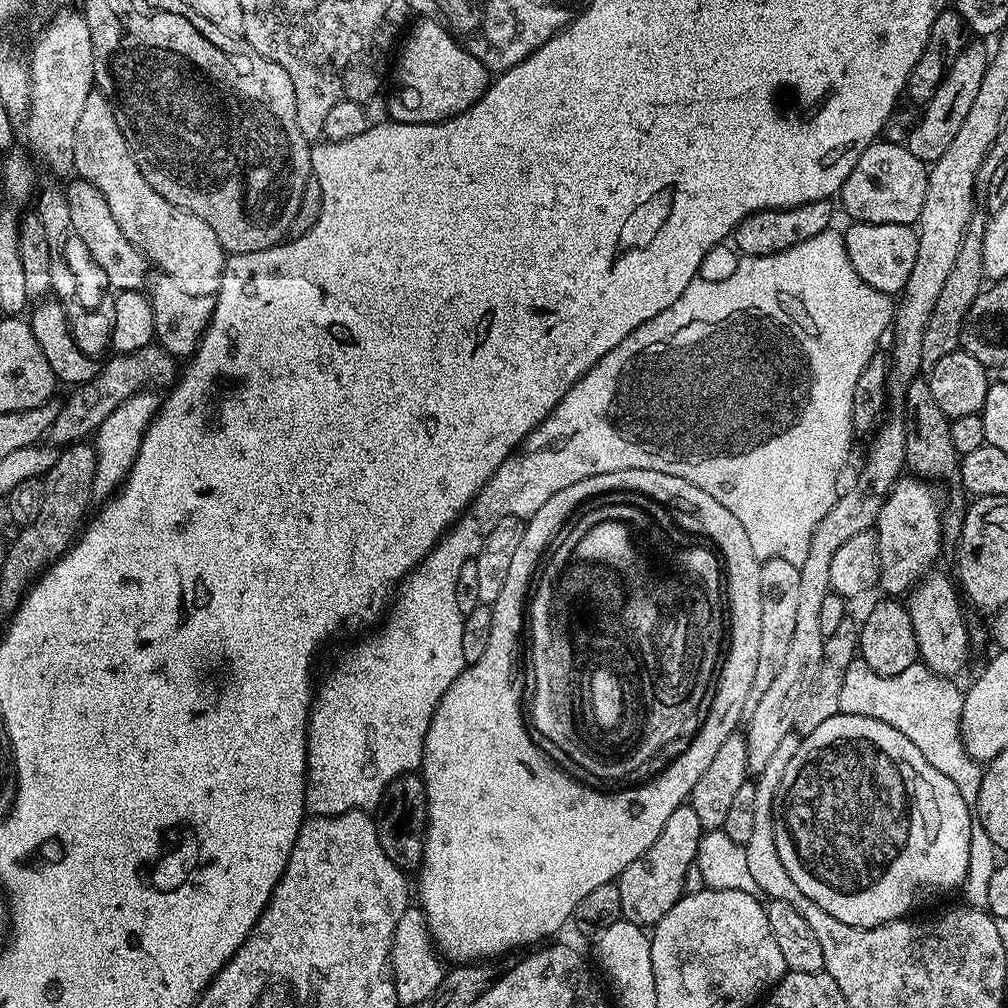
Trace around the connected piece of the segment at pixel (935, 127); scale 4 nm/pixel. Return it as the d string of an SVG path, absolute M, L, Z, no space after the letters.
M969 42L965 48L960 49L960 53L949 64L934 98L930 98L930 102L923 105L920 123L914 126L906 141L906 146L910 154L914 154L914 158L925 162L934 162L942 158L950 142L954 142L970 106L974 106L978 86L982 86L982 78L986 74L990 59L989 53L984 53L983 46L976 43L980 42Z

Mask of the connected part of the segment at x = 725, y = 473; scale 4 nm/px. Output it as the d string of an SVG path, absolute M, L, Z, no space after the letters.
M829 230L822 234L814 234L814 238L806 238L806 242L798 242L798 246L790 246L790 250L782 250L778 254L745 256L737 259L737 261L736 269L734 269L725 280L704 280L705 278L697 278L693 280L690 286L686 286L686 290L682 290L682 298L678 298L678 302L674 302L674 306L666 306L666 310L662 310L662 314L654 314L654 318L650 318L645 324L638 326L638 330L634 330L634 334L622 338L622 342L618 342L618 346L614 346L614 350L610 350L610 354L603 356L603 358L601 358L600 361L598 361L598 363L595 364L593 368L591 368L589 372L568 391L562 398L562 402L558 402L558 406L553 412L524 439L524 443L521 444L518 449L518 454L508 456L506 462L502 462L502 466L498 466L498 470L486 482L486 486L479 492L479 494L477 494L472 505L464 512L464 515L461 516L439 540L437 540L436 545L432 548L432 553L430 553L419 566L413 568L412 571L404 577L402 583L399 585L398 591L395 593L394 603L391 605L386 619L379 625L379 628L381 627L380 632L374 633L373 636L366 637L361 644L354 645L353 648L329 670L328 677L326 677L321 684L319 681L318 687L314 692L312 714L308 718L308 785L304 788L304 803L307 811L311 813L311 815L337 816L338 814L346 814L347 812L355 812L357 810L372 810L372 807L375 809L377 805L383 801L384 791L390 786L390 782L394 782L394 778L405 776L407 772L416 772L417 769L423 765L426 734L430 730L430 722L434 718L434 710L438 706L438 702L442 702L442 694L446 694L446 690L450 690L452 683L464 673L466 667L464 659L462 658L462 626L464 625L465 616L458 610L458 601L454 598L454 586L458 586L458 570L462 570L462 566L466 561L475 560L476 555L482 550L482 542L486 538L486 534L490 534L490 530L494 530L494 526L498 526L498 522L502 522L502 518L517 516L519 520L525 521L528 517L534 514L534 510L539 510L551 496L558 494L558 490L563 490L564 487L571 486L573 482L578 482L582 478L590 478L594 474L610 474L611 472L657 472L658 474L674 474L674 478L685 480L694 486L698 486L702 490L706 490L706 494L708 494L710 498L714 498L714 502L722 502L722 506L726 506L726 510L730 510L730 514L734 514L734 518L738 518L738 522L742 522L742 530L746 530L746 534L750 538L750 550L754 550L757 560L763 562L770 558L782 558L786 562L790 562L797 566L802 562L806 562L806 554L810 550L810 538L814 534L818 522L822 522L822 518L826 518L830 506L834 506L834 502L838 495L836 479L839 478L840 471L843 470L844 463L848 460L848 451L852 448L854 433L852 431L852 419L850 418L850 405L854 399L854 385L858 383L858 374L862 374L862 370L866 370L866 362L870 362L870 358L881 347L880 300L882 300L882 293L878 290L874 290L866 282L862 282L862 278L858 278L854 266L850 266L850 258L846 254L844 237L839 231L836 232L836 230Z

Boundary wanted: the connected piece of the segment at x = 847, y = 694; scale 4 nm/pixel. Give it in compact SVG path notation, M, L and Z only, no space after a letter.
M853 658L850 670L846 670L846 678L842 678L842 694L838 702L841 712L878 718L878 722L886 722L886 726L894 726L894 730L906 734L906 738L922 750L922 758L926 758L934 770L942 770L942 774L958 786L958 794L972 806L978 798L978 790L982 790L984 768L968 755L964 741L960 739L964 692L952 683L956 682L932 672L923 662L911 664L902 670L902 674L883 676L874 674L864 660Z

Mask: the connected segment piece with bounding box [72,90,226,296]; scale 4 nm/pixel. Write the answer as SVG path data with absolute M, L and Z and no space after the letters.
M93 90L90 98L86 98L86 106L82 106L72 167L79 179L90 182L104 195L106 206L110 206L110 214L114 214L114 222L118 222L122 234L126 234L155 267L157 264L163 275L174 278L186 294L215 296L220 289L226 253L214 230L210 230L202 218L173 206L142 178L142 170L138 162L134 162L130 146L126 146L126 138L122 138L122 130L118 130L111 103L98 90Z

